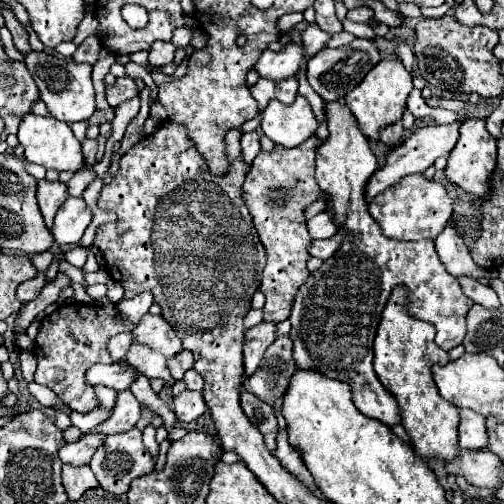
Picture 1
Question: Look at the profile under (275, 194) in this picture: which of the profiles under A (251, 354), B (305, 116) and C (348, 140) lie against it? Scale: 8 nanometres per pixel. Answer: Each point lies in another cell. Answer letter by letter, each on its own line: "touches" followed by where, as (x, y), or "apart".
A: touches (270, 320)
B: touches (296, 145)
C: touches (315, 172)

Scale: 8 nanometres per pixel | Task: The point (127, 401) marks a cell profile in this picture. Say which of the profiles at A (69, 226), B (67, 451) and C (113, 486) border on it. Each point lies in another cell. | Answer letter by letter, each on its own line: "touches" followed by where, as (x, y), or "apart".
A: apart
B: touches (98, 432)
C: touches (120, 431)

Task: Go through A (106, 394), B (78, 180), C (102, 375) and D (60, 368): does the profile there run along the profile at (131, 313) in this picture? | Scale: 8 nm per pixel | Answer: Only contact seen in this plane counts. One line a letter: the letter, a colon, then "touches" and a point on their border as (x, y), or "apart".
A: apart
B: apart
C: apart
D: touches (127, 319)

